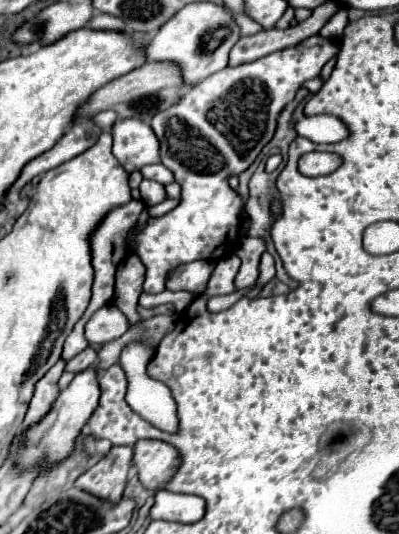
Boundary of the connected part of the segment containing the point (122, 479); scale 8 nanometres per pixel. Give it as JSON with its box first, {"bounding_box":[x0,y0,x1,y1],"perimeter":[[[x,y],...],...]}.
{"bounding_box":[74,446,132,502],"perimeter":[[[114,446],[96,466],[78,476],[74,486],[94,496],[116,502],[118,498],[122,498],[122,492],[126,488],[130,464],[132,464],[132,448]]]}

